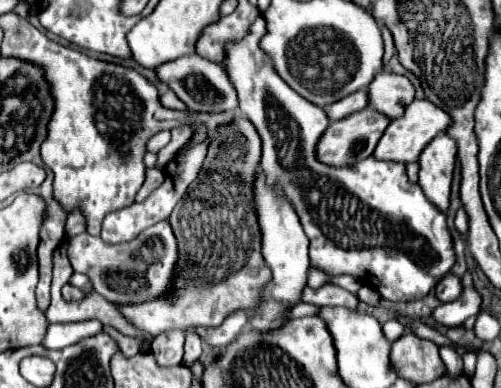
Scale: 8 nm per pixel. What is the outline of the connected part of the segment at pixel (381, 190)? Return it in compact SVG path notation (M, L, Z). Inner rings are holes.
M259 16L245 42L237 42L237 46L229 46L229 78L239 96L241 114L247 116L257 128L263 152L261 152L261 168L265 168L269 184L279 184L285 190L285 196L293 202L305 234L309 238L309 258L311 266L321 268L333 276L353 274L359 276L365 284L377 288L380 296L390 301L412 301L423 298L429 290L437 286L437 282L451 270L455 264L455 252L451 244L451 234L447 230L445 214L435 208L419 184L411 184L407 178L405 164L401 162L381 162L373 156L345 166L343 170L333 170L329 166L321 166L317 158L313 158L313 146L317 138L329 126L329 118L319 106L313 106L309 100L293 92L287 82L273 68L271 58L261 50L259 42L267 34L265 18Z

